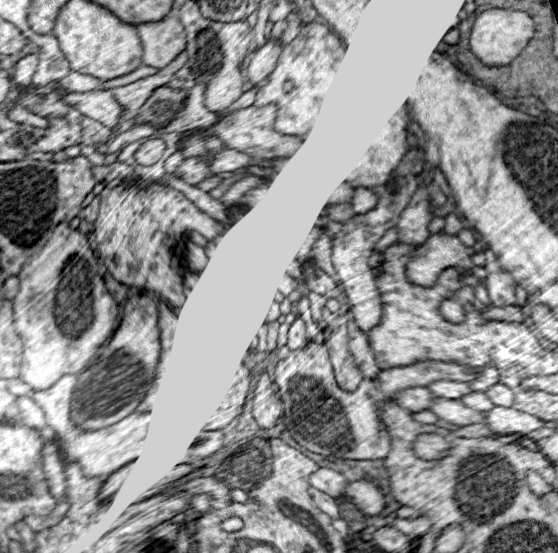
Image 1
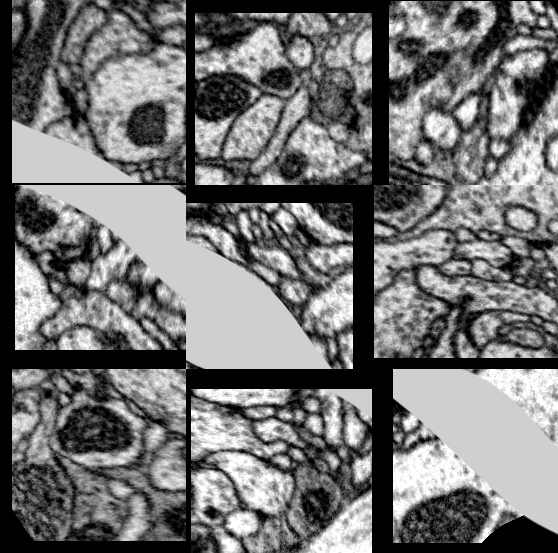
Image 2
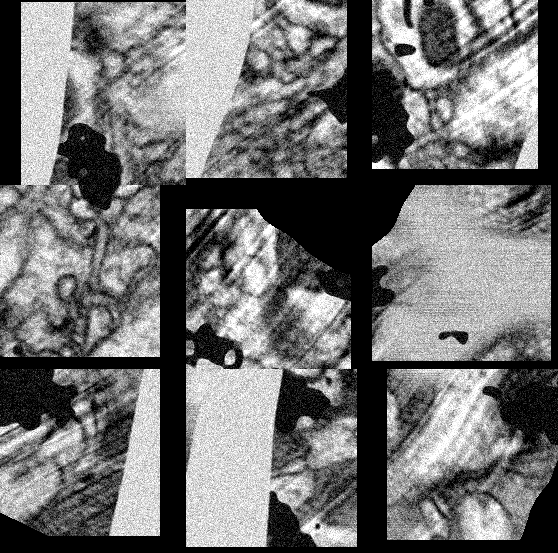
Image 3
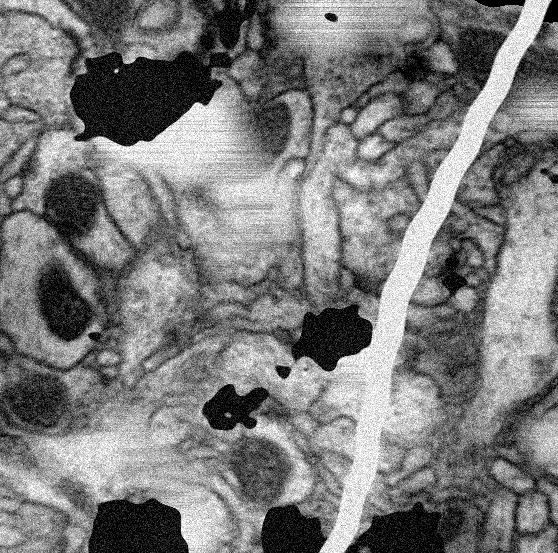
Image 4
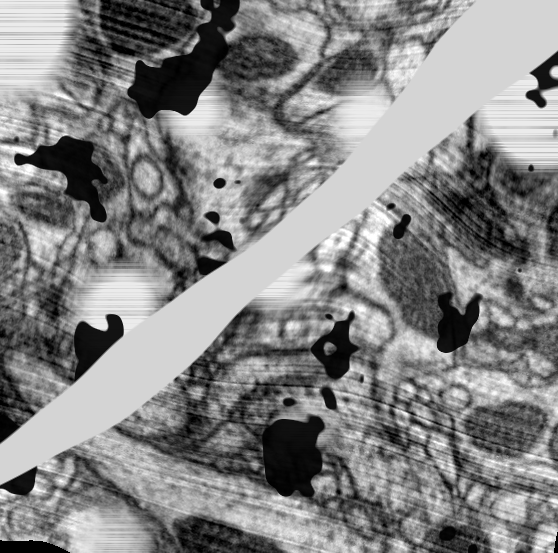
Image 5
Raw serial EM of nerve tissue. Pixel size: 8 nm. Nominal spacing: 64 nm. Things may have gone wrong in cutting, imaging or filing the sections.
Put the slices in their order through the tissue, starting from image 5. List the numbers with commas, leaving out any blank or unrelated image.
5, 1, 3, 4, 2

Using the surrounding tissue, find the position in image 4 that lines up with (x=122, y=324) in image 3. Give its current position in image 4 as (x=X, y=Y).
(x=508, y=222)

